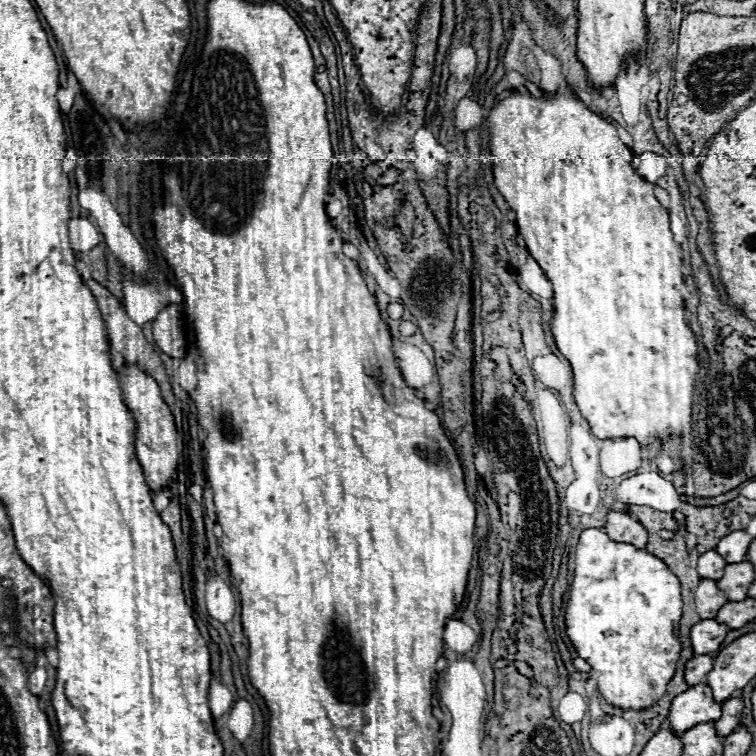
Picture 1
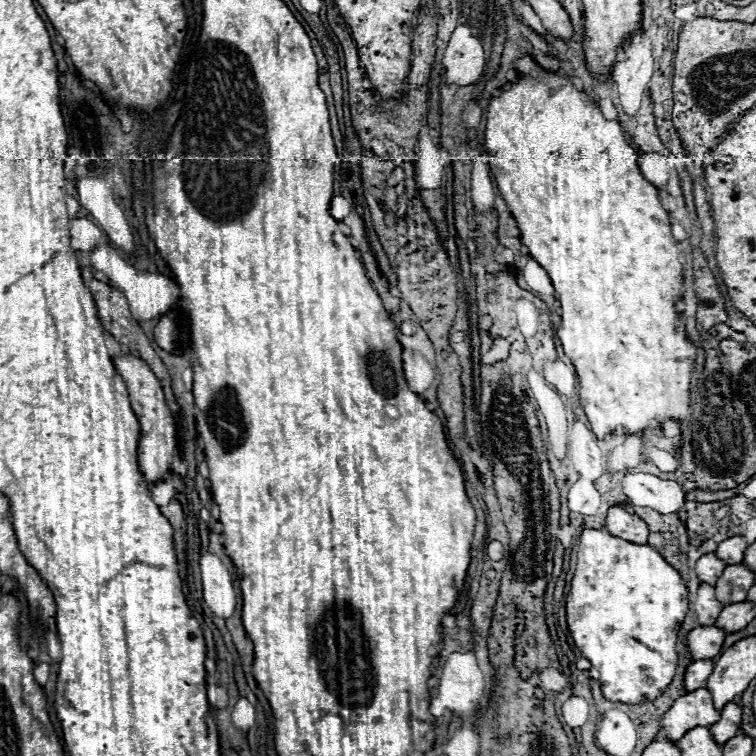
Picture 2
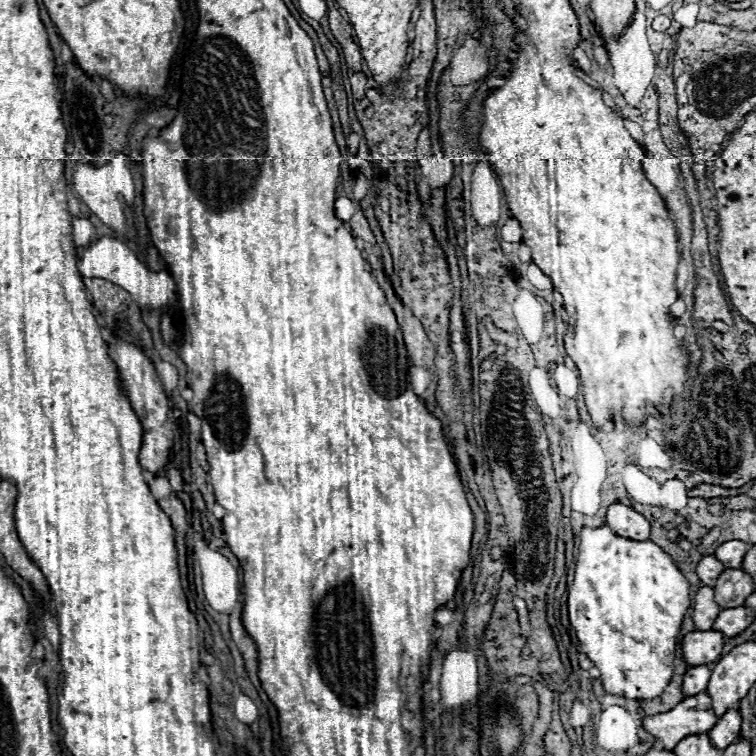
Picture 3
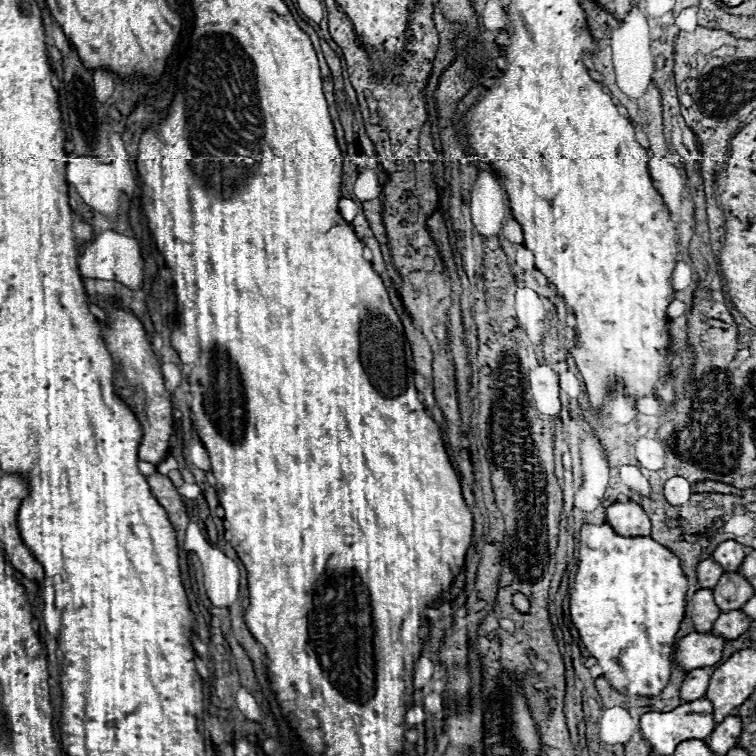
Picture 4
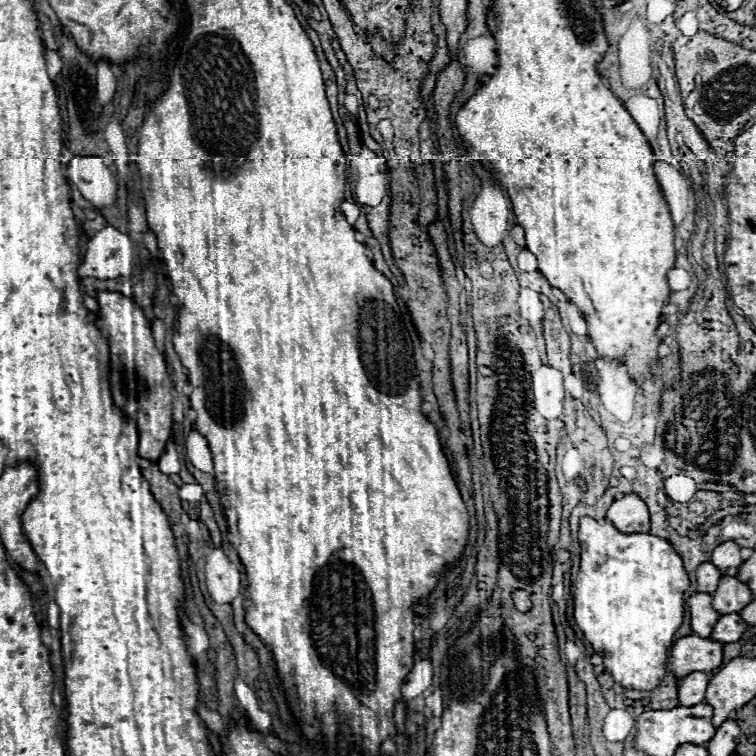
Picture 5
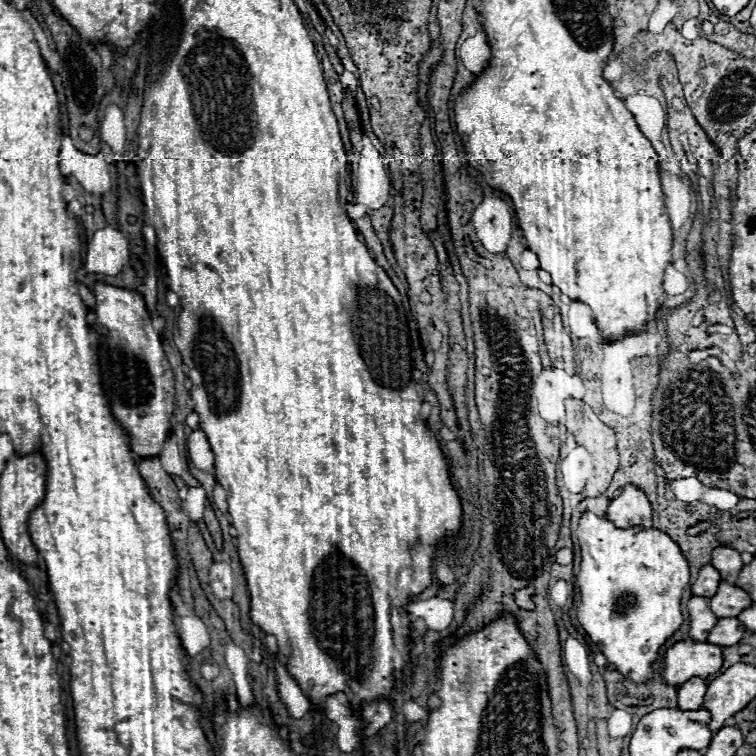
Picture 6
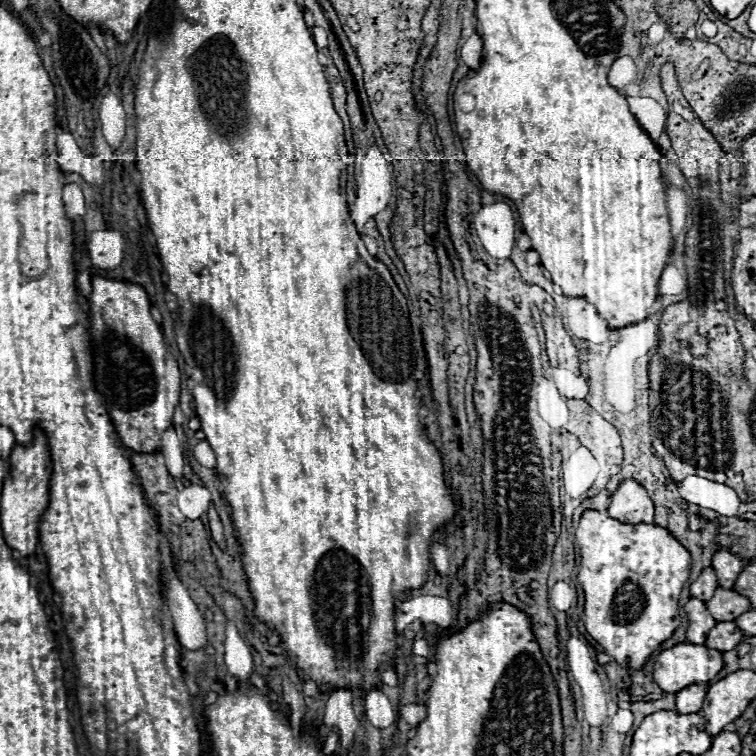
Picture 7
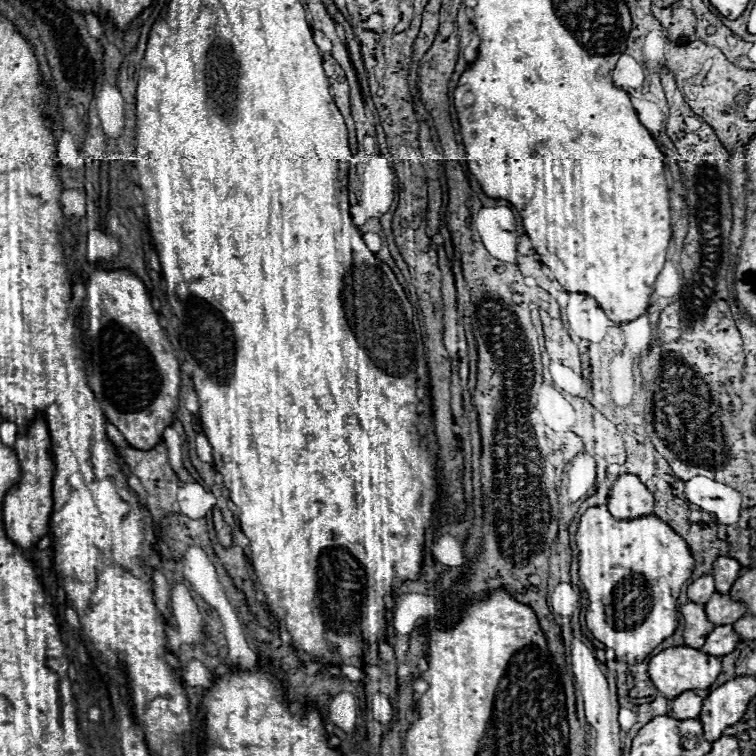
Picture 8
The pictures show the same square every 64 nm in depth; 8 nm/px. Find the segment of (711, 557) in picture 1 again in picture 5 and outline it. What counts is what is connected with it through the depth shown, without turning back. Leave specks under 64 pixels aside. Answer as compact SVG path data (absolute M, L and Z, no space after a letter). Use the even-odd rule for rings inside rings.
M704 562L698 566L696 570L696 578L698 578L698 592L706 592L706 594L714 594L716 586L718 586L718 580L720 580L720 570L710 564L710 562Z

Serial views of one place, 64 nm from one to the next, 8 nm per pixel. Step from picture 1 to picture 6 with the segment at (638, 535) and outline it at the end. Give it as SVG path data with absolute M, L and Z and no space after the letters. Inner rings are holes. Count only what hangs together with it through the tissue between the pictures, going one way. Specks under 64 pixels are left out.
M628 484L620 490L620 496L612 498L606 516L618 526L618 528L628 528L628 526L652 526L652 506L646 494Z

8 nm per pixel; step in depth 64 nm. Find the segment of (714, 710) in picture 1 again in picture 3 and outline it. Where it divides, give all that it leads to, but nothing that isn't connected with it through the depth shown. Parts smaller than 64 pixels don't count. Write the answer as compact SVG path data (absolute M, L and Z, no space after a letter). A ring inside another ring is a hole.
M706 692L698 696L684 698L674 710L664 714L652 714L642 720L644 730L654 736L654 740L664 750L674 750L674 746L692 734L706 734L718 722L712 700Z

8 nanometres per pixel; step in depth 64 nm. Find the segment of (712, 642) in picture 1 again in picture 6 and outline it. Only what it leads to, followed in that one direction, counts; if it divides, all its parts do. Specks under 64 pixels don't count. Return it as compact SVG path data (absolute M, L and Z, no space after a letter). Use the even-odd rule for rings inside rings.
M682 640L676 642L672 648L668 648L662 656L662 664L664 668L660 670L660 678L664 680L664 684L668 686L682 686L684 682L688 682L690 678L708 678L712 674L716 674L722 668L722 648L716 644L708 644L708 642L694 642L694 640Z

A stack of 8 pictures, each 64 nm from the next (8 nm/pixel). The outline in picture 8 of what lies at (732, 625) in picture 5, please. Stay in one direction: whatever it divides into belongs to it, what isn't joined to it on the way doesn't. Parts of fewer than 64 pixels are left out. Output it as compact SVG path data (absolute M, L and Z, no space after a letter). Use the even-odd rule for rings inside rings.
M724 626L724 628L714 628L700 650L708 656L726 656L736 648L736 644L738 644L738 636L732 630L732 626Z

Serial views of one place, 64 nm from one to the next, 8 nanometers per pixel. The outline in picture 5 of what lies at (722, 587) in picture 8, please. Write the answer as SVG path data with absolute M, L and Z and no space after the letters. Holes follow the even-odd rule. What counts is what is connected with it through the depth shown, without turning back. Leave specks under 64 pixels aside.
M724 542L714 548L712 552L712 564L724 574L724 576L736 576L738 568L744 560L740 558L740 548L734 542Z

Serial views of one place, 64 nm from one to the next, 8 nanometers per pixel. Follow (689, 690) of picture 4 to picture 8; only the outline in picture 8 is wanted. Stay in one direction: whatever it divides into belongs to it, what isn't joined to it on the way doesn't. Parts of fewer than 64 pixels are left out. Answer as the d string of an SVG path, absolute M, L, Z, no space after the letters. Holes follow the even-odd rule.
M684 692L676 700L672 700L672 718L676 720L690 720L698 718L702 708L702 698L696 692Z

